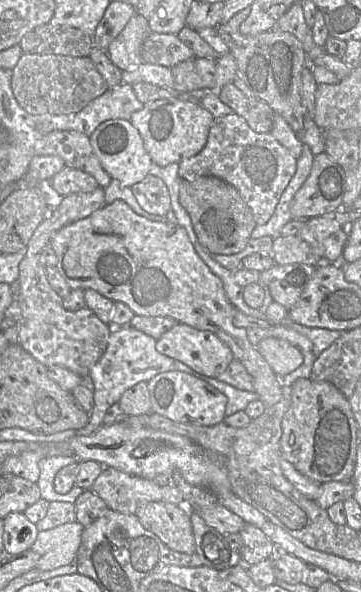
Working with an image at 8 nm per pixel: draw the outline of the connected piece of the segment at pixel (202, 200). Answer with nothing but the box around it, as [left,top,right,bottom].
[179,176,257,255]

